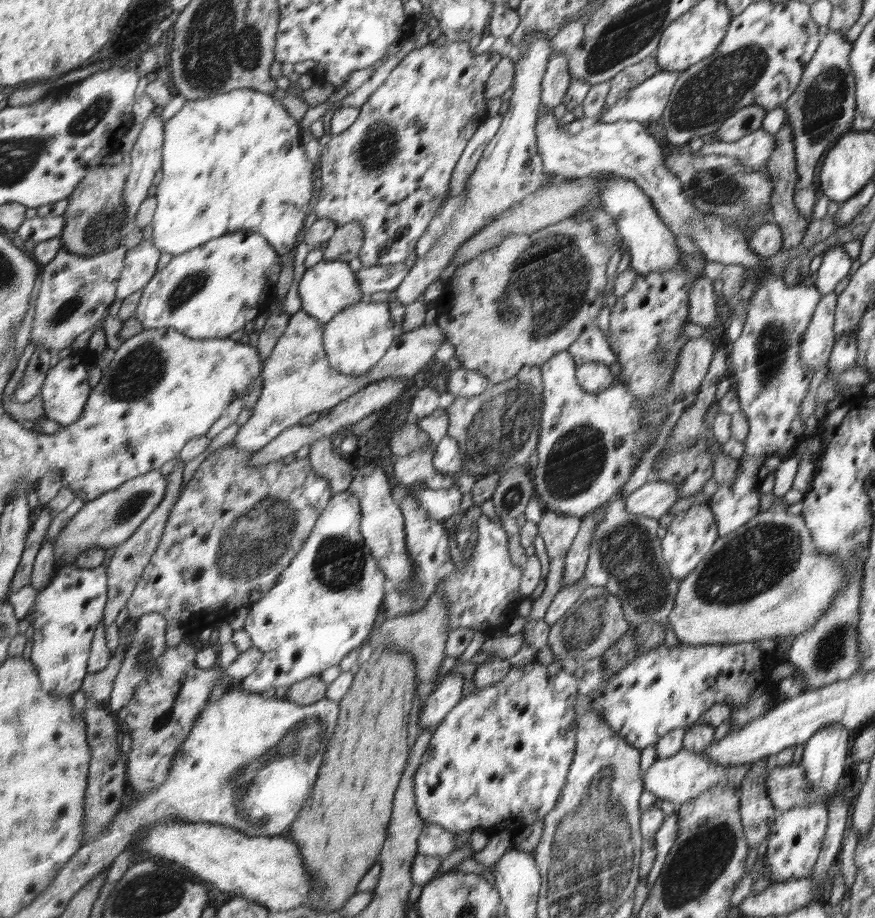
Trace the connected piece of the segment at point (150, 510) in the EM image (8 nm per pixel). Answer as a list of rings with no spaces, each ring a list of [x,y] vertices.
[[[152,471],[142,477],[128,481],[119,489],[106,493],[92,502],[86,502],[61,531],[55,542],[55,555],[58,566],[68,566],[79,560],[88,549],[102,547],[106,550],[112,546],[123,545],[136,535],[139,528],[163,504],[169,489],[169,478],[161,471]]]

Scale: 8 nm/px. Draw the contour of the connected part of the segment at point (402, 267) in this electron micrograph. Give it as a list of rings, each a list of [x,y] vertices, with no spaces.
[[[410,251],[410,254],[404,260],[388,266],[362,267],[360,271],[355,272],[359,280],[360,290],[365,297],[374,292],[390,292],[398,288],[399,282],[410,272],[417,259],[416,251]]]

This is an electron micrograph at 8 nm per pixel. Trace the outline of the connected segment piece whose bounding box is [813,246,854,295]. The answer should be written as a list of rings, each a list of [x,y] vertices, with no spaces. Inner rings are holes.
[[[843,246],[828,250],[823,254],[821,265],[813,276],[815,287],[824,295],[834,292],[840,281],[849,275],[853,261]]]

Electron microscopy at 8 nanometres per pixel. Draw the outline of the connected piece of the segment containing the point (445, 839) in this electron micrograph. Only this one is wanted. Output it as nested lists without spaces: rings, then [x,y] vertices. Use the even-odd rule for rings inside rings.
[[[440,825],[424,826],[423,832],[418,838],[419,855],[436,856],[440,860],[445,860],[456,848],[471,848],[468,843],[456,841],[453,835],[452,831],[446,830]]]

